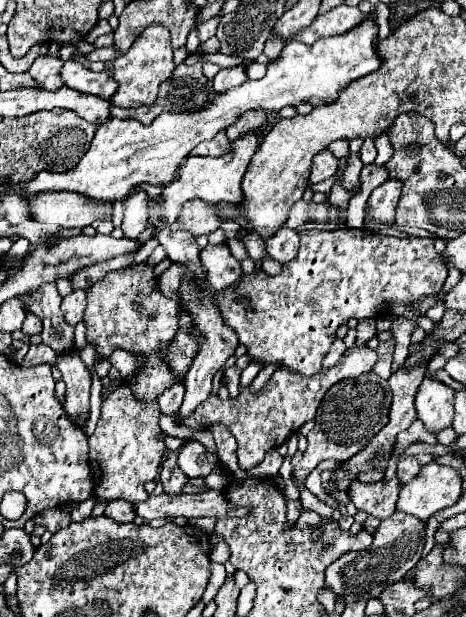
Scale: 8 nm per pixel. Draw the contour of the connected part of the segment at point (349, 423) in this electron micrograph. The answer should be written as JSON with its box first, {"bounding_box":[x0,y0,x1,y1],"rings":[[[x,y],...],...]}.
{"bounding_box":[294,372,392,482],"rings":[[[374,372],[334,384],[334,388],[326,392],[322,404],[318,406],[314,418],[316,426],[306,436],[308,450],[304,452],[300,464],[294,467],[294,480],[304,482],[306,476],[324,460],[348,460],[350,456],[360,452],[360,448],[364,448],[364,444],[368,444],[368,440],[372,440],[372,436],[376,436],[376,432],[384,428],[384,424],[388,424],[390,398],[392,392],[386,380],[382,380]]]}

